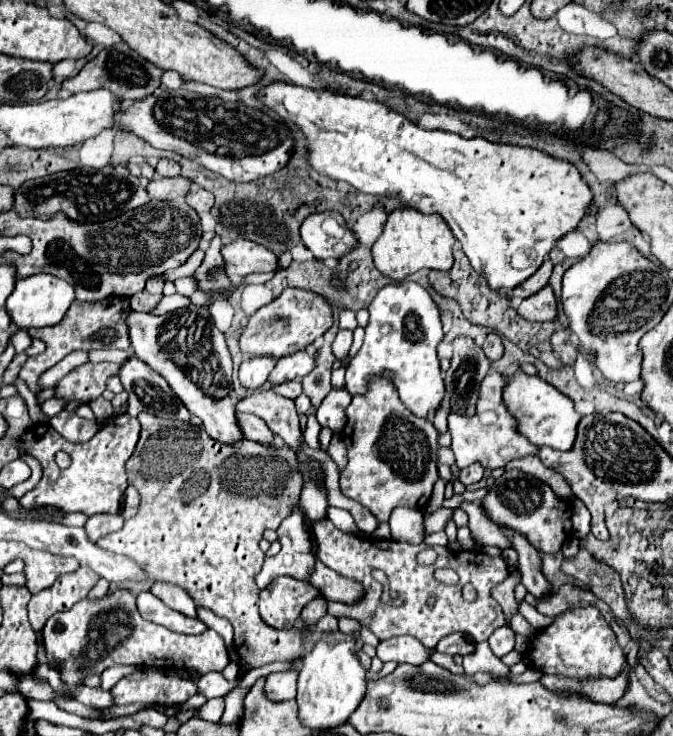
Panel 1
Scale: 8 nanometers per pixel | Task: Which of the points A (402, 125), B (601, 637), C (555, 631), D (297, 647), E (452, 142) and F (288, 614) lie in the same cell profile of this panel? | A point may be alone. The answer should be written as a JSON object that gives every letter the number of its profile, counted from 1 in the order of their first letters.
{"A":1,"B":2,"C":2,"D":3,"E":1,"F":4}

